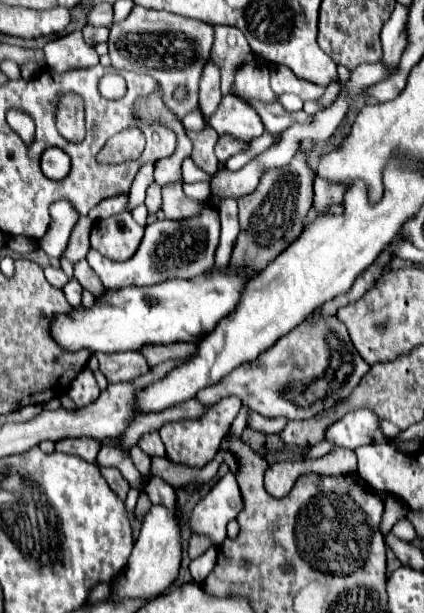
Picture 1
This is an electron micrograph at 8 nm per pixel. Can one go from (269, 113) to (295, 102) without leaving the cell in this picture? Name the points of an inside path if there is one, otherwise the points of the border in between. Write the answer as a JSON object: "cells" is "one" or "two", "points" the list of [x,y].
{"cells":"two","points":[[278,100],[282,103],[282,106],[284,106],[284,108],[287,108],[289,111],[299,112],[300,110],[303,110]]}

